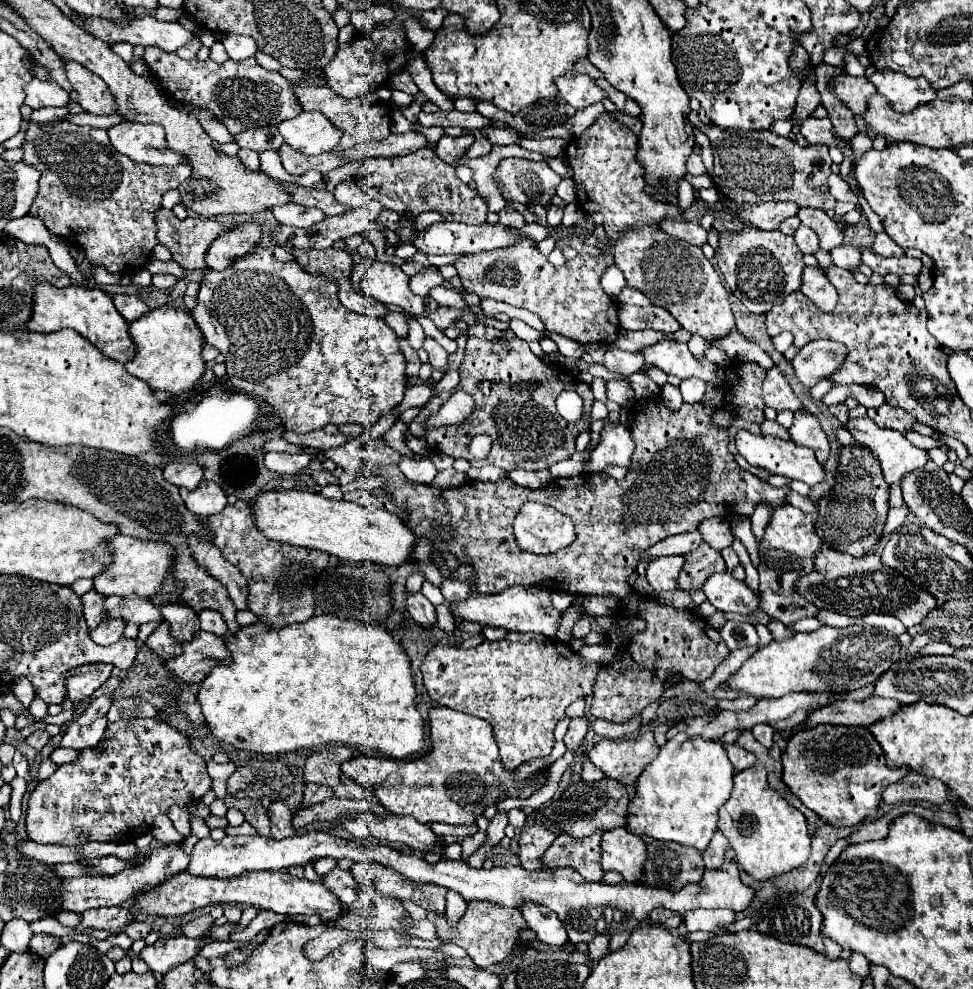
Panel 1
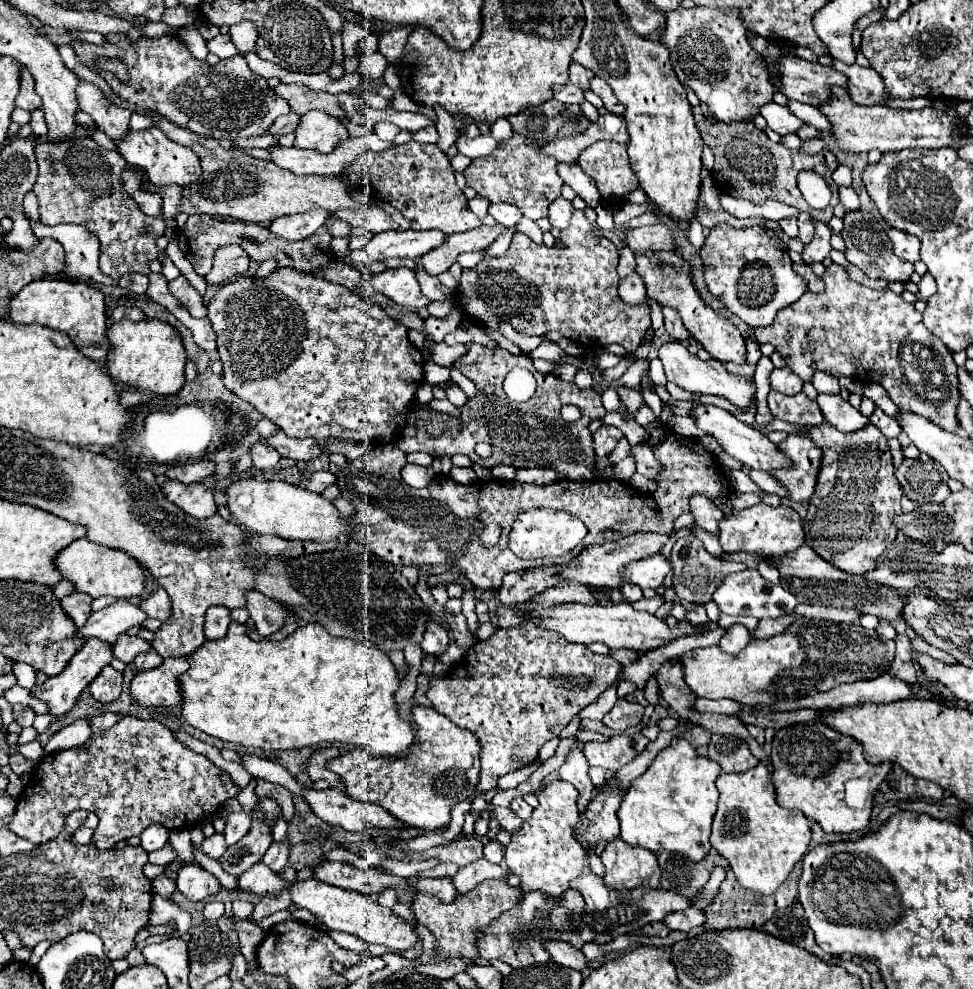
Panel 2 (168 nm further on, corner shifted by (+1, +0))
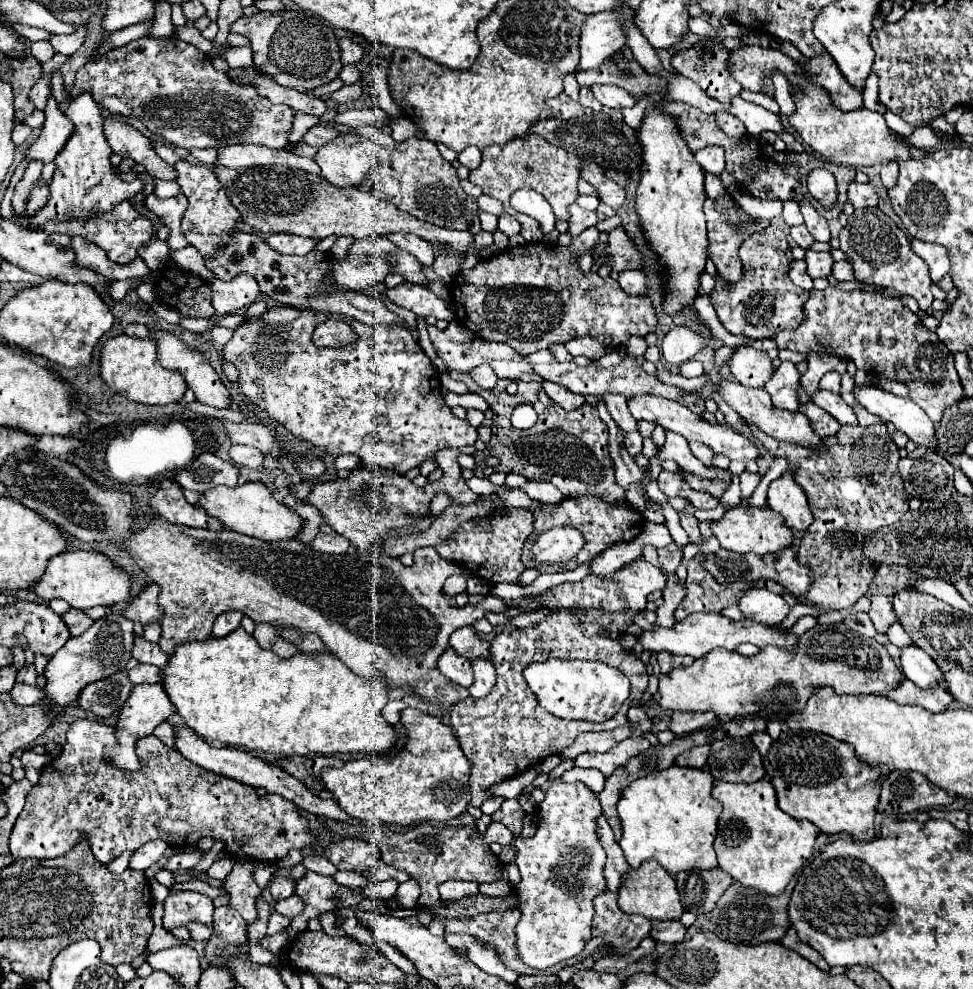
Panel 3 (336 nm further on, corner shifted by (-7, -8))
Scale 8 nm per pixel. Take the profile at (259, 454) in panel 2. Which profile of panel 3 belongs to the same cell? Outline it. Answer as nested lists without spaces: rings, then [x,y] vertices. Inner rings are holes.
[[[232,445],[228,449],[230,459],[240,465],[240,467],[250,467],[250,469],[260,469],[264,463],[264,455],[254,449],[254,447],[246,447],[246,445]]]

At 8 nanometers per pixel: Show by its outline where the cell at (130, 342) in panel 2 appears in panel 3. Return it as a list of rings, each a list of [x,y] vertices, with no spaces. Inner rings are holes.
[[[128,335],[112,337],[104,343],[100,353],[100,377],[114,391],[134,403],[144,405],[168,405],[178,403],[186,391],[182,375],[166,371],[156,357],[156,343],[152,339],[134,339]]]

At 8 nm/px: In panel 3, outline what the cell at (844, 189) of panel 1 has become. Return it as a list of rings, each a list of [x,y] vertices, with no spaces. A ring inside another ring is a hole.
[[[856,183],[848,185],[848,199],[854,207],[874,207],[878,205],[878,193],[870,183]]]

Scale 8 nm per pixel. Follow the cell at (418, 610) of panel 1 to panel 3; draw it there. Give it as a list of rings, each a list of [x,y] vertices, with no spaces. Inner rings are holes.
[[[446,649],[444,655],[438,659],[438,667],[442,675],[446,675],[450,681],[454,681],[460,687],[468,689],[474,683],[472,665],[466,663],[466,659],[462,659],[460,655],[454,655],[454,651],[450,649]]]

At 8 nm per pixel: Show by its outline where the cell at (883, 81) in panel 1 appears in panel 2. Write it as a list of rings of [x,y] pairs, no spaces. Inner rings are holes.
[[[834,61],[834,67],[848,77],[848,87],[846,89],[850,91],[850,95],[856,103],[874,107],[874,105],[884,105],[886,101],[890,101],[884,79],[872,67],[864,69],[856,63],[846,65],[842,61]]]

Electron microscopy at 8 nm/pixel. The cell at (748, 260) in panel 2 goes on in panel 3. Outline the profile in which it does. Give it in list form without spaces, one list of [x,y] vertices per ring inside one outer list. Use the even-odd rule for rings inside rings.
[[[770,225],[744,239],[740,245],[740,259],[744,263],[742,281],[734,283],[732,291],[726,291],[722,287],[726,281],[718,277],[716,291],[710,295],[720,323],[732,335],[742,335],[748,339],[772,339],[778,335],[778,331],[794,329],[804,321],[806,299],[800,299],[802,289],[788,279],[790,257],[792,253],[788,237],[776,225]]]

